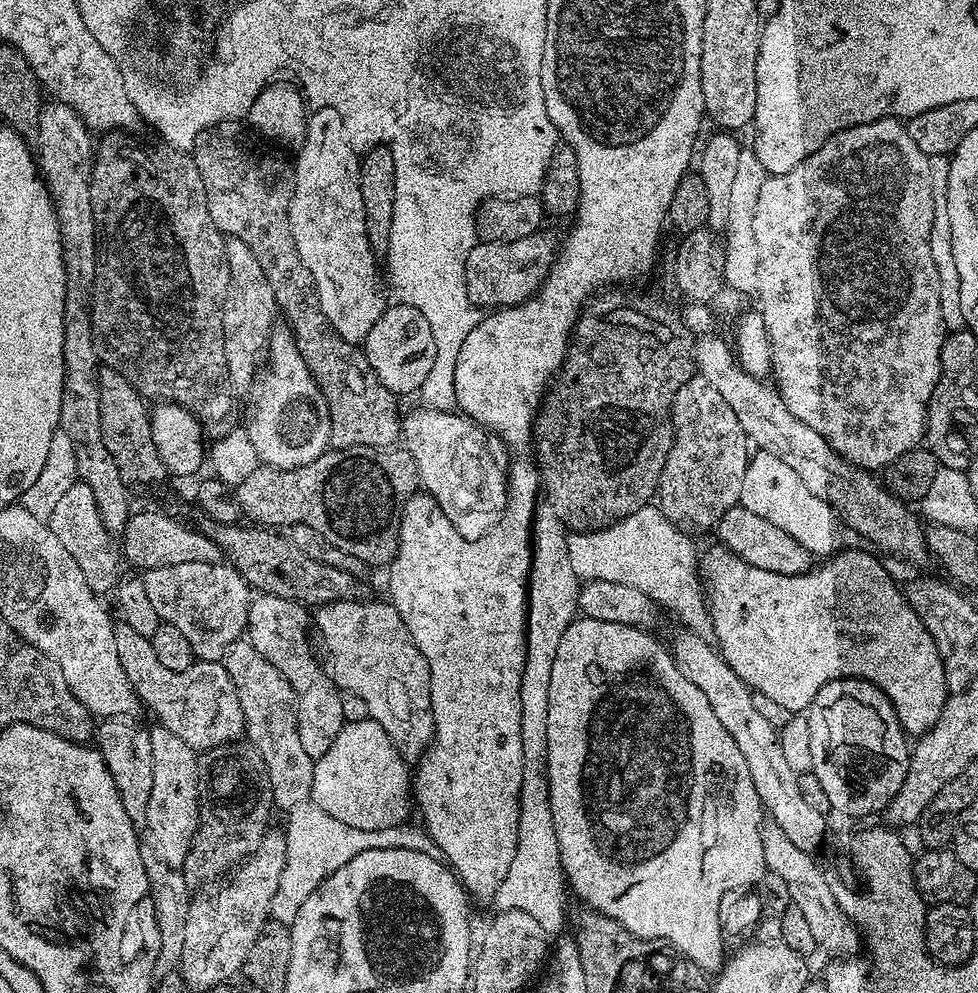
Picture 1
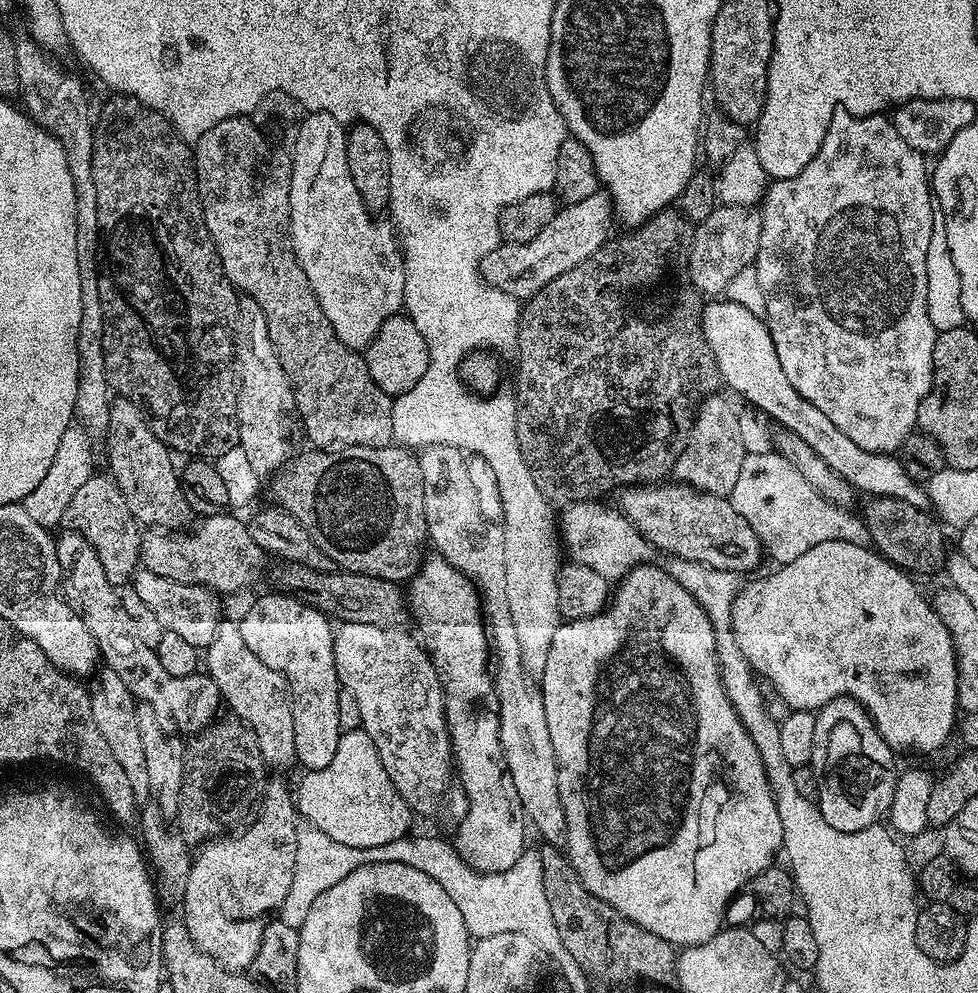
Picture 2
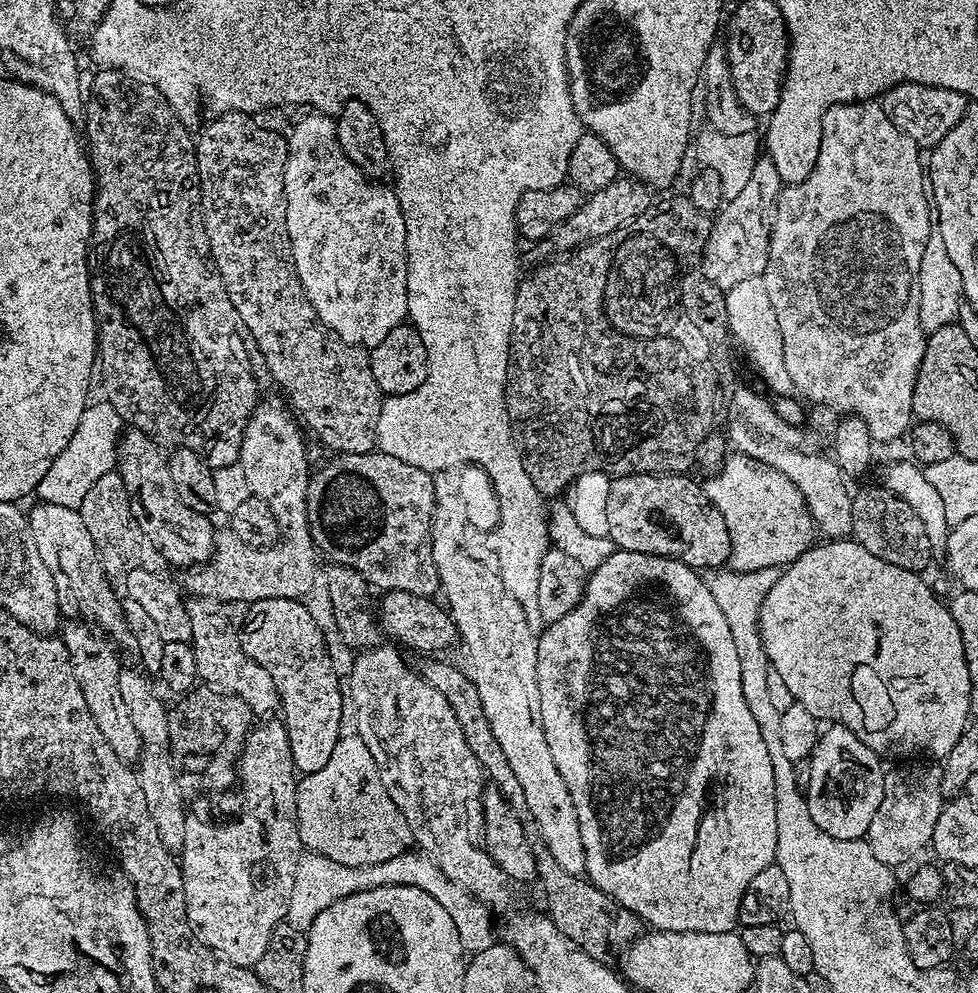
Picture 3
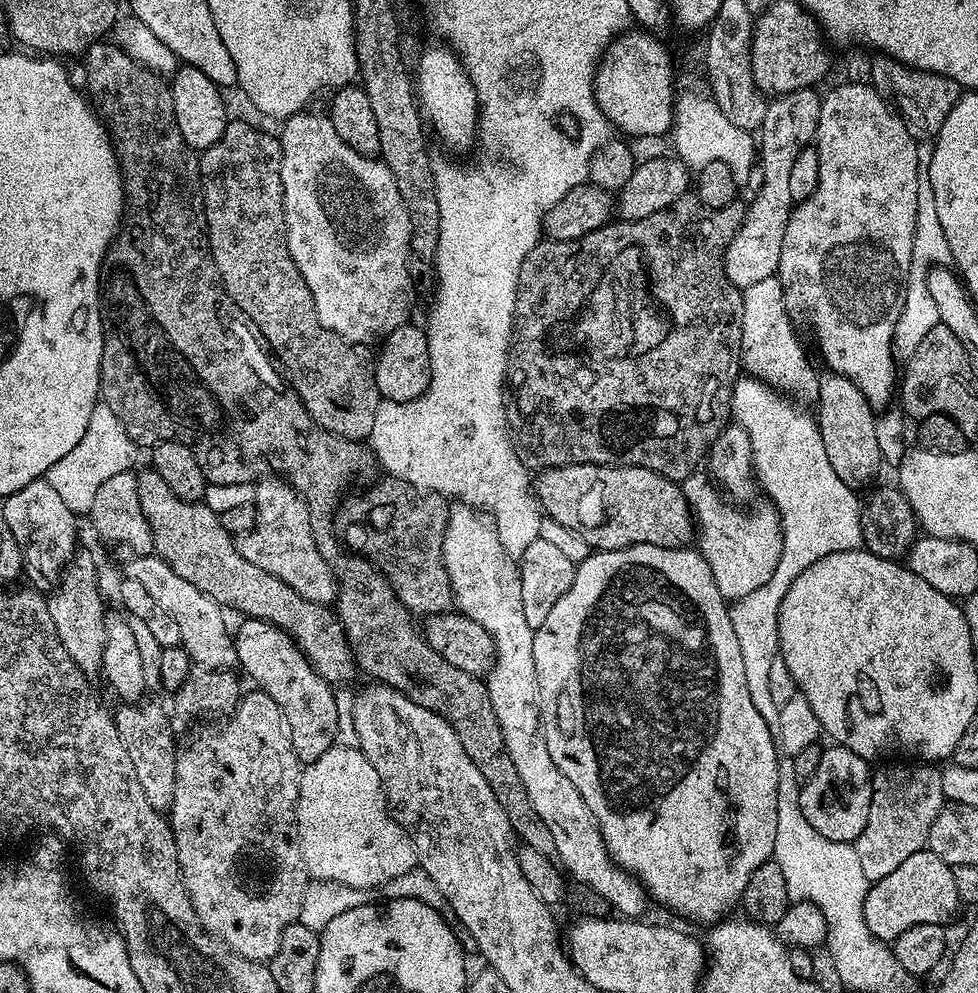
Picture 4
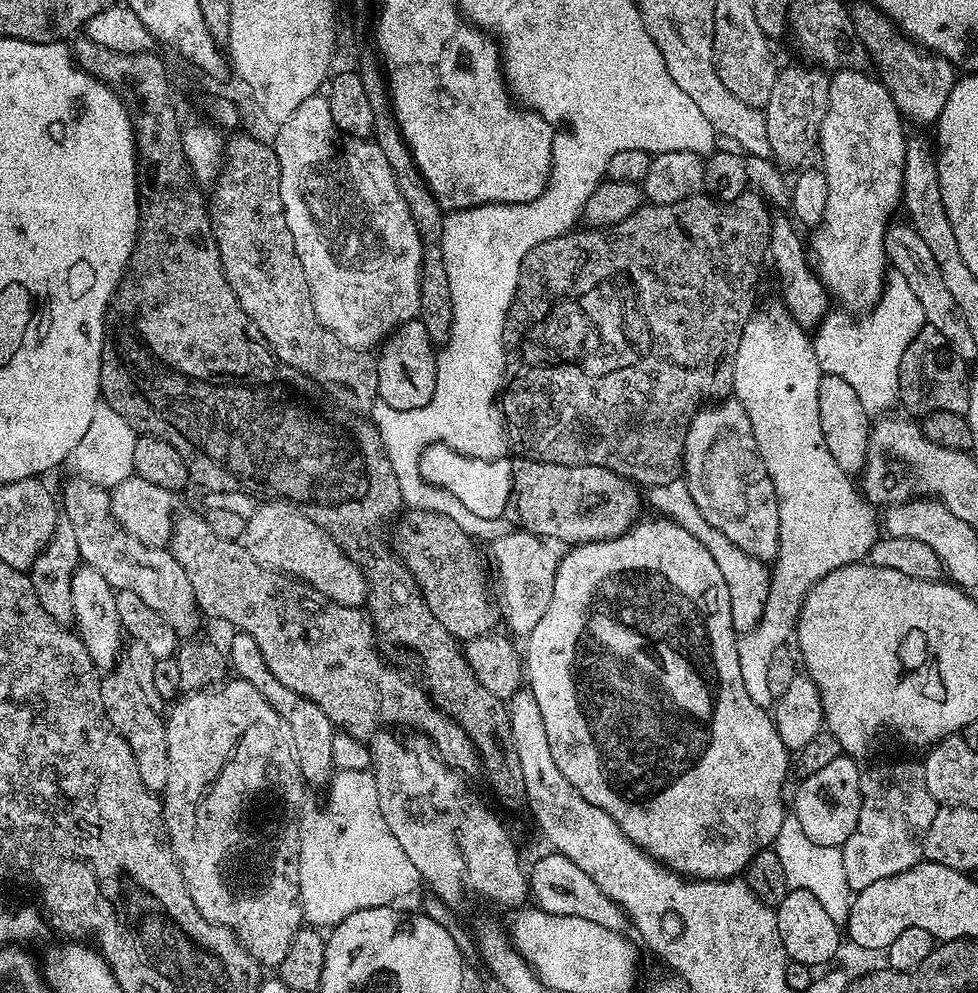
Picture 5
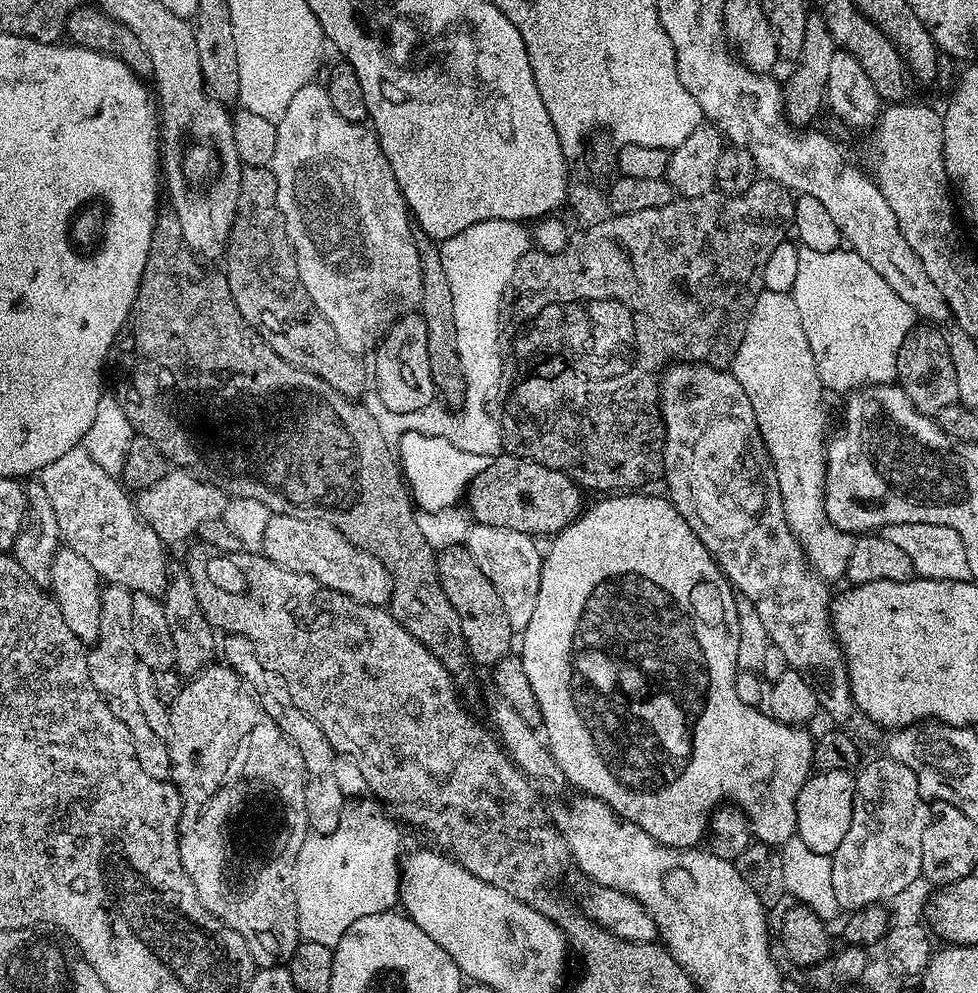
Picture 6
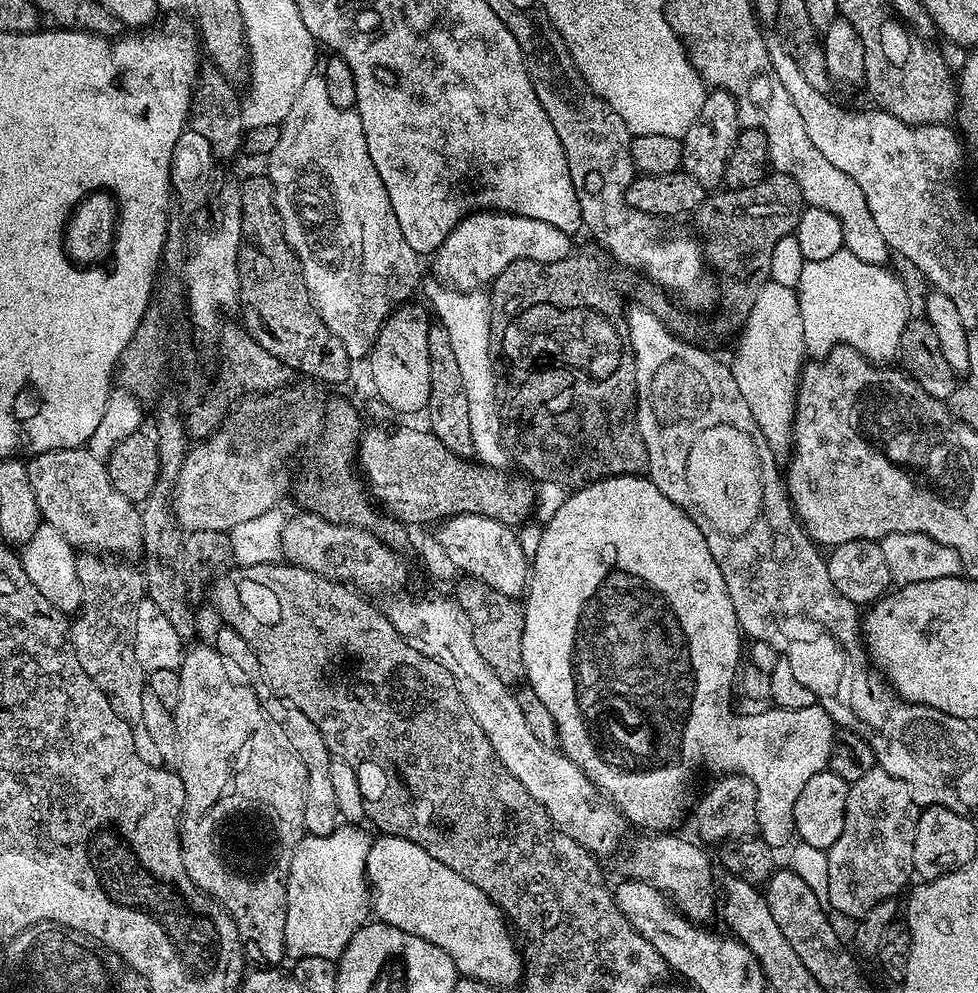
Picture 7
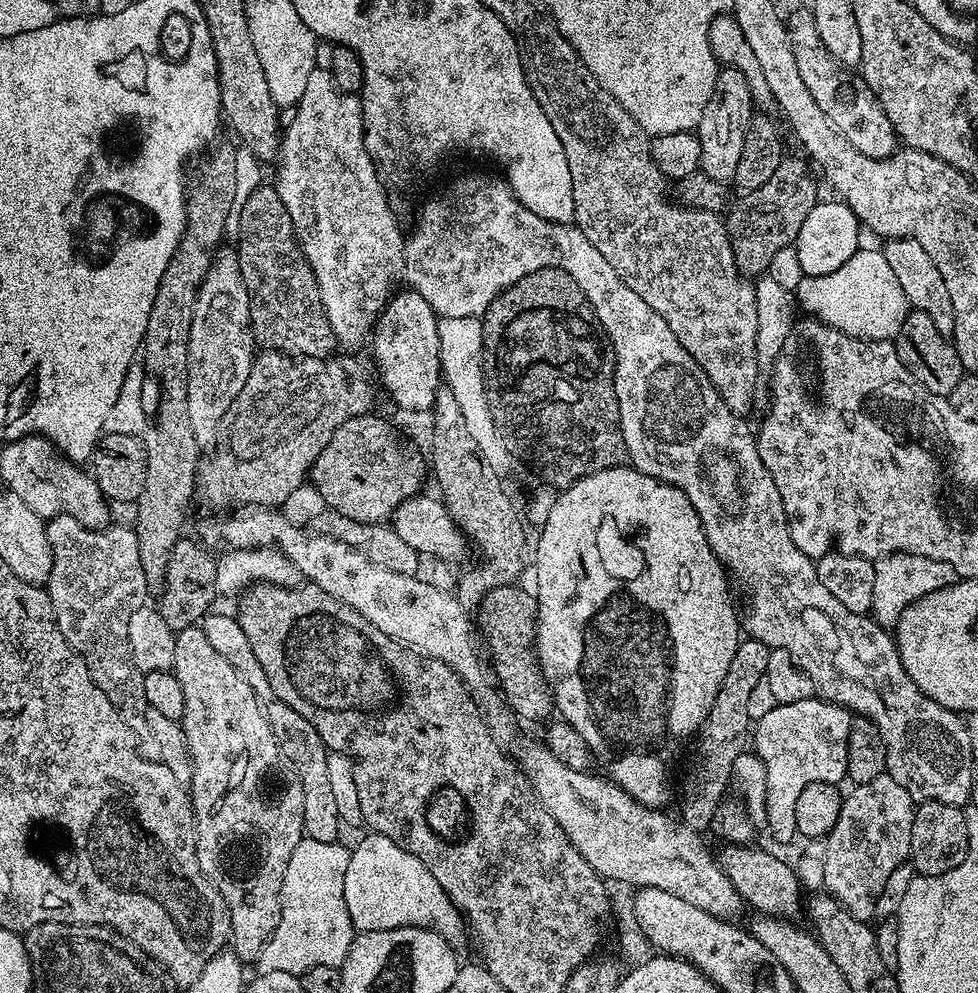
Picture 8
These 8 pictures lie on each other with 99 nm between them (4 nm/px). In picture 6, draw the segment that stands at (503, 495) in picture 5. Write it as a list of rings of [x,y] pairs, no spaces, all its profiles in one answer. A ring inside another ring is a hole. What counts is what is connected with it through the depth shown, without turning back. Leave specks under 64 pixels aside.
[[[407,434],[400,438],[396,449],[401,473],[413,503],[425,512],[440,512],[455,507],[459,498],[465,495],[468,484],[482,470],[486,470],[493,457],[471,454],[462,450],[445,436],[423,436]]]

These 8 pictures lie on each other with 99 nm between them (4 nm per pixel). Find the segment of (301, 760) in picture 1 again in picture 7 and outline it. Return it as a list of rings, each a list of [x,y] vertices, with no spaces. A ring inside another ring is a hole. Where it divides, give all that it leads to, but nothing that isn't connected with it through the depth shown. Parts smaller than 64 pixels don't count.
[[[87,447],[83,448],[59,448],[58,450],[50,450],[49,452],[38,452],[27,461],[28,478],[30,486],[34,490],[34,498],[38,502],[38,510],[40,511],[43,523],[54,526],[54,530],[58,530],[69,542],[73,548],[84,552],[94,552],[97,554],[107,554],[112,558],[132,558],[132,555],[139,553],[143,549],[142,542],[142,518],[140,517],[140,508],[135,503],[126,498],[122,498],[122,494],[118,494],[118,490],[114,490],[114,482],[110,482],[110,474],[108,473],[107,463],[101,457],[95,456],[93,452],[88,451]]]

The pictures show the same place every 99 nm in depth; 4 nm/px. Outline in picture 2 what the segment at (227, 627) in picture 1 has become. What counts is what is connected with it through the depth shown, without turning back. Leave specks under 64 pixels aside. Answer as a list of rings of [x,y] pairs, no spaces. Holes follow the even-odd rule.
[[[147,570],[137,571],[130,581],[130,586],[136,591],[138,598],[142,598],[146,606],[150,606],[154,618],[162,622],[166,632],[173,632],[186,638],[186,642],[193,644],[197,650],[207,649],[222,619],[221,597],[211,588],[204,588],[201,584],[174,582],[170,578],[162,578],[162,574],[154,574]]]

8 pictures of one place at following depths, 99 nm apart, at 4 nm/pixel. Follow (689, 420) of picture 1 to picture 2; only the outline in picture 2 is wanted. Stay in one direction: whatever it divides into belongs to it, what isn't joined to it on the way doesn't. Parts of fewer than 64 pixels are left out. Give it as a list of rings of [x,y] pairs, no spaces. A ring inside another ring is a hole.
[[[720,394],[707,396],[696,409],[696,421],[688,433],[688,441],[678,458],[674,476],[681,484],[689,484],[707,496],[731,497],[734,482],[738,482],[738,473],[742,471],[742,462],[746,455],[740,429],[741,417],[736,416],[732,404],[723,400]]]

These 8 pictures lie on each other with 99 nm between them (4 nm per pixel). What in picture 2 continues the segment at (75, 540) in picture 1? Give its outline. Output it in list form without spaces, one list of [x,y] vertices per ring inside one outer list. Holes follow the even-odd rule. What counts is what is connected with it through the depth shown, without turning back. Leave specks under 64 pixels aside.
[[[94,474],[82,482],[82,487],[74,493],[74,498],[70,498],[70,504],[66,506],[63,523],[73,532],[77,532],[94,546],[98,554],[98,562],[102,562],[102,570],[106,570],[106,578],[111,584],[124,586],[131,581],[141,567],[140,563],[140,542],[142,539],[141,525],[130,514],[130,506],[126,506],[126,498],[122,498],[122,490],[112,481],[111,475]]]

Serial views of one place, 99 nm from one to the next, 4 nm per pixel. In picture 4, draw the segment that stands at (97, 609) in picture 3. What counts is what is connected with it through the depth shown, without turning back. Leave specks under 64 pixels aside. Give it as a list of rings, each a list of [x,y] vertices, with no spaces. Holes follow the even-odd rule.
[[[41,478],[22,486],[14,494],[3,497],[2,515],[6,518],[6,526],[10,526],[12,537],[22,546],[27,546],[26,556],[40,568],[63,569],[68,561],[76,555],[76,520],[77,513],[62,502],[62,497],[48,484],[47,479]]]

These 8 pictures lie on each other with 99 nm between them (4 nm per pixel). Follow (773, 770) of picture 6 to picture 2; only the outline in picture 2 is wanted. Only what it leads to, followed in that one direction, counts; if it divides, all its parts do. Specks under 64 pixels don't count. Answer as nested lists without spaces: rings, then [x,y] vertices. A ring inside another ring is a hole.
[[[652,562],[641,564],[627,572],[624,579],[615,585],[608,607],[597,616],[569,620],[554,630],[550,651],[546,654],[546,670],[542,670],[538,685],[558,766],[558,794],[566,814],[566,855],[569,863],[590,893],[609,903],[630,922],[645,927],[651,934],[658,934],[659,938],[668,940],[672,945],[691,946],[710,942],[710,938],[725,927],[724,911],[728,908],[728,899],[743,884],[744,887],[751,885],[759,872],[773,867],[775,860],[772,859],[781,855],[784,835],[776,799],[772,796],[766,770],[762,766],[762,754],[758,754],[754,738],[750,738],[724,689],[716,657],[714,626],[710,626],[706,610],[698,606],[696,599],[671,576],[667,567],[655,568],[654,565]]]

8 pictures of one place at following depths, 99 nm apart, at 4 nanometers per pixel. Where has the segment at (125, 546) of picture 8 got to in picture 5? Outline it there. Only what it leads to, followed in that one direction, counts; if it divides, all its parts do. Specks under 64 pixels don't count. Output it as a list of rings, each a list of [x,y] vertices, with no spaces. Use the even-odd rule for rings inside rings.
[[[112,670],[101,679],[102,706],[106,706],[106,714],[126,738],[126,746],[130,746],[130,754],[134,754],[134,762],[138,762],[138,775],[142,782],[154,793],[163,793],[166,786],[166,777],[170,774],[170,757],[166,747],[166,720],[159,712],[146,702],[144,691],[134,682],[131,672],[127,670]]]

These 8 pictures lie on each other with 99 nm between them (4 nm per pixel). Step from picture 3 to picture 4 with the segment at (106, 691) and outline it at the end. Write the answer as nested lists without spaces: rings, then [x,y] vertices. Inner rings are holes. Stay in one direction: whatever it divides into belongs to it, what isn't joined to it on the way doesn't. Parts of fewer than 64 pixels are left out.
[[[84,550],[77,551],[68,561],[62,575],[64,577],[56,593],[47,597],[50,619],[54,621],[54,630],[58,630],[62,646],[66,646],[66,654],[74,658],[78,670],[82,670],[89,678],[99,677],[102,672],[102,650],[106,646],[106,607],[100,597],[100,584],[96,581],[96,560]]]

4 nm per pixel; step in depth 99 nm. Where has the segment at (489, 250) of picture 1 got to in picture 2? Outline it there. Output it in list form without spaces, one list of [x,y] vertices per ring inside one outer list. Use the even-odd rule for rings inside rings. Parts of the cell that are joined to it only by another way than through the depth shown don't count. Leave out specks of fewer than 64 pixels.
[[[601,190],[590,194],[590,198],[582,202],[564,204],[557,207],[554,218],[530,242],[510,244],[501,242],[497,248],[490,250],[480,263],[480,275],[491,288],[510,294],[515,300],[526,302],[542,286],[554,282],[558,274],[566,274],[566,270],[574,270],[578,262],[586,262],[590,254],[594,254],[610,238],[608,232],[614,225],[614,209],[608,193]]]

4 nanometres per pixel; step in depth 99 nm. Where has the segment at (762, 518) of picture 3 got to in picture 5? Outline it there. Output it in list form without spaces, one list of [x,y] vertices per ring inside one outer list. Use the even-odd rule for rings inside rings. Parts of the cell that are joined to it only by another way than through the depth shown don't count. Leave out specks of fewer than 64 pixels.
[[[684,479],[647,489],[646,500],[660,511],[657,513],[661,517],[682,526],[682,530],[690,530],[690,534],[694,534],[694,538],[698,538],[698,542],[702,542],[702,546],[710,550],[710,558],[718,562],[718,570],[722,570],[722,578],[726,578],[726,586],[730,590],[730,618],[734,622],[737,633],[749,632],[762,618],[762,610],[766,610],[770,572],[765,561],[758,560],[755,556],[743,552],[738,546],[734,546],[730,538],[726,538],[718,529],[710,526],[706,518],[702,518],[698,506],[694,506],[694,498],[690,498],[688,483]]]

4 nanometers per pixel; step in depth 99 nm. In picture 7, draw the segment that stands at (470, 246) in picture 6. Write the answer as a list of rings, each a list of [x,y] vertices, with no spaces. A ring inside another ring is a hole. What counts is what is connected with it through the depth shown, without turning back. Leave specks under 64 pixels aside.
[[[452,290],[449,293],[449,296],[434,297],[431,307],[434,309],[435,319],[444,327],[446,334],[450,334],[450,347],[454,349],[458,370],[462,370],[462,382],[468,386],[470,438],[474,438],[474,456],[485,466],[504,466],[509,463],[510,457],[500,430],[500,409],[497,404],[498,372],[494,367],[492,349],[492,305],[489,297],[480,290]]]

